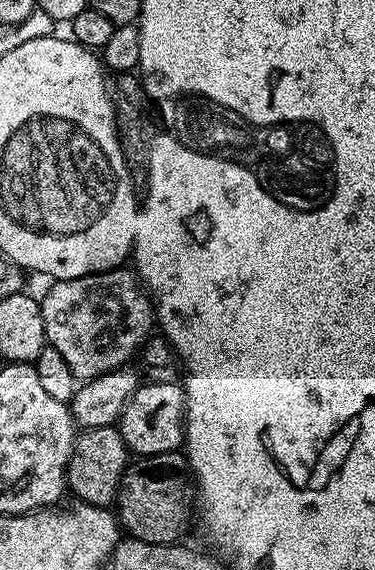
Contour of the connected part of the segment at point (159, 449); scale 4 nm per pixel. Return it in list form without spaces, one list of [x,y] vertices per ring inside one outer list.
[[[144,382],[133,393],[119,415],[117,426],[128,452],[135,455],[163,455],[184,446],[183,424],[187,418],[187,402],[182,386],[174,383]]]

